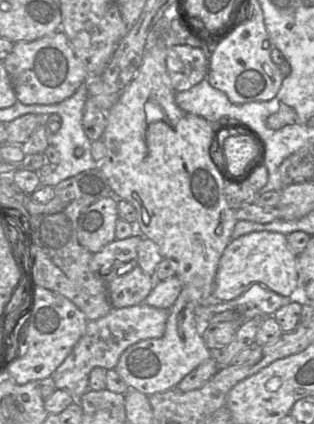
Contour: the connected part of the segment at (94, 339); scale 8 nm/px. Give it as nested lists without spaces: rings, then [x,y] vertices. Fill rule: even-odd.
[[[144,303],[113,308],[106,316],[88,321],[86,330],[71,353],[50,376],[58,390],[65,390],[75,401],[88,390],[90,372],[96,367],[115,369],[121,354],[131,345],[146,339],[161,338],[166,329],[169,310],[156,308]]]

